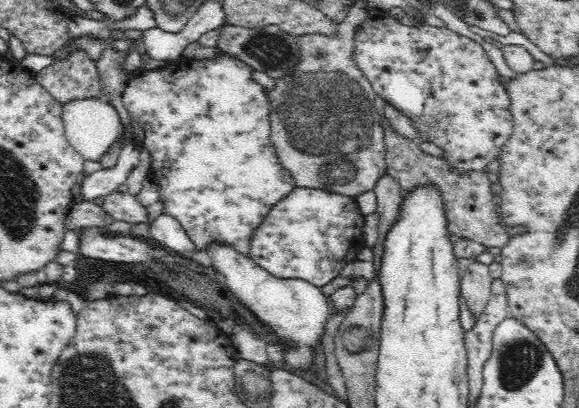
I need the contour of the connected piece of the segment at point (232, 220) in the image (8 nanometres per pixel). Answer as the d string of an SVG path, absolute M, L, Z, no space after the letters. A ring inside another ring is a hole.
M214 46L213 52L209 52L207 56L201 56L201 58L193 56L193 58L183 58L182 60L183 62L165 62L161 68L155 68L155 70L147 70L147 68L142 67L141 70L128 74L129 78L127 78L125 86L119 92L119 104L125 110L125 140L133 144L138 152L143 152L143 156L151 162L148 180L153 182L153 186L155 186L157 204L161 206L159 212L173 218L179 224L179 228L183 228L183 234L187 236L187 240L197 250L207 251L211 249L211 246L222 244L247 258L252 234L263 215L267 212L268 206L271 206L271 203L287 194L295 186L290 171L286 170L279 161L274 144L270 139L268 117L270 102L267 89L253 77L253 69L245 60L239 58L239 55L235 55L235 53L223 50L220 46Z

